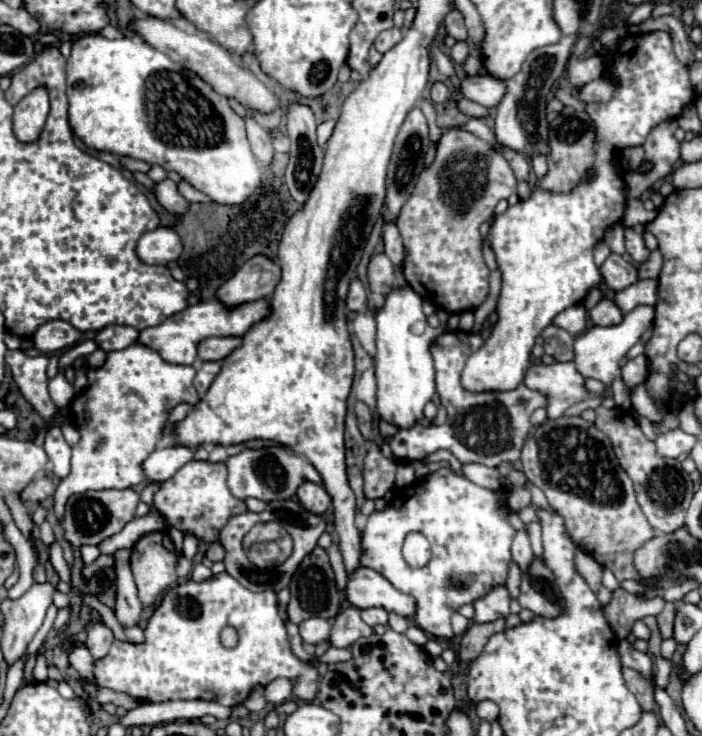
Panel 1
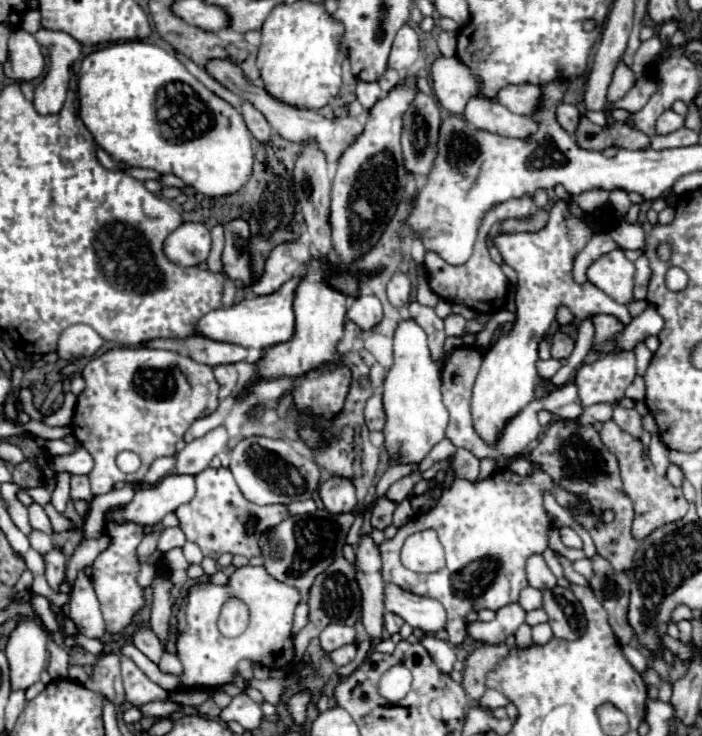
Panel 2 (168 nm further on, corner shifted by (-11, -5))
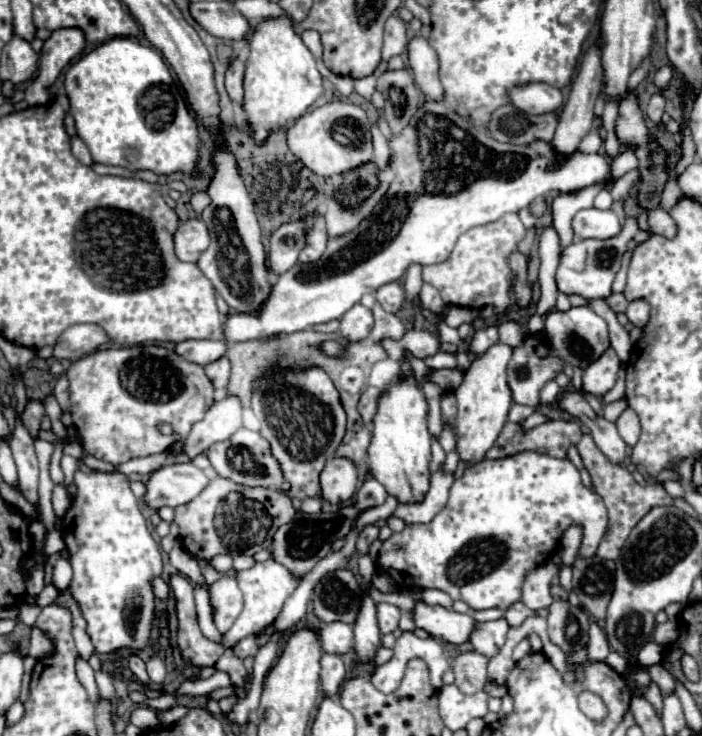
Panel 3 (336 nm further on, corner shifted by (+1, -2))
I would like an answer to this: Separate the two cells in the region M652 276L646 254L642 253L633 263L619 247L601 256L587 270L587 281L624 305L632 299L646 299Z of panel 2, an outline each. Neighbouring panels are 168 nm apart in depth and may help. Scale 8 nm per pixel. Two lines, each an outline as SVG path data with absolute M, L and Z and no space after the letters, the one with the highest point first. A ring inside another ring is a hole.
M619 247L601 256L587 270L587 281L606 292L616 303L628 305L633 299L635 265Z
M642 253L641 256L635 260L634 265L636 273L634 277L633 299L646 299L649 280L651 280L653 276L646 254Z

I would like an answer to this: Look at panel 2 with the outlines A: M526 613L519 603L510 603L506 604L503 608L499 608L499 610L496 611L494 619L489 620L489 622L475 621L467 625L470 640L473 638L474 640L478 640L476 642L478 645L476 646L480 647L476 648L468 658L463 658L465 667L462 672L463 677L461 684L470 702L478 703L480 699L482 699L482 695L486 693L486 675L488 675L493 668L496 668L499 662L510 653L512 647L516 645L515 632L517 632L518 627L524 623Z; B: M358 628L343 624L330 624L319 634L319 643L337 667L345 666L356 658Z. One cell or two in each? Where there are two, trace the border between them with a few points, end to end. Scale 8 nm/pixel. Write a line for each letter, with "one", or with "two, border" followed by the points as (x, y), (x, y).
A: two, border (514, 635), (509, 634), (497, 643), (481, 642), (478, 644)
B: two, border (356, 642), (344, 643), (329, 653)

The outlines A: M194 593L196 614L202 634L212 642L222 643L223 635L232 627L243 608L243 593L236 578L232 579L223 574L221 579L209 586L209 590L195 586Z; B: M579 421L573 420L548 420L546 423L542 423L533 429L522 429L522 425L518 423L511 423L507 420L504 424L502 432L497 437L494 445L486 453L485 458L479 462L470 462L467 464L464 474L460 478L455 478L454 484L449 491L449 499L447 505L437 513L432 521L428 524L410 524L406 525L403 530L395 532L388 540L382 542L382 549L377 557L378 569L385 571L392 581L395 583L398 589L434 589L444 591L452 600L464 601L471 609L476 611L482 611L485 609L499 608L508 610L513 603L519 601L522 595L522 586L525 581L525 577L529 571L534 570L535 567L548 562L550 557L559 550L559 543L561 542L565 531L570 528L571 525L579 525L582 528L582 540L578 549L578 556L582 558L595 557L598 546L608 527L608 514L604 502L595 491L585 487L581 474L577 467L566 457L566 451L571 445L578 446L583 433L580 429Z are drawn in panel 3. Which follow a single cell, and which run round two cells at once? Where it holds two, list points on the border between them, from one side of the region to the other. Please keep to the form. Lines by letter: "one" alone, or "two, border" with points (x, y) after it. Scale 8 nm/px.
A: two, border (209, 590), (209, 605), (212, 609), (212, 619), (217, 631), (222, 636)
B: two, border (485, 458), (500, 458), (526, 449), (558, 458), (566, 458)

